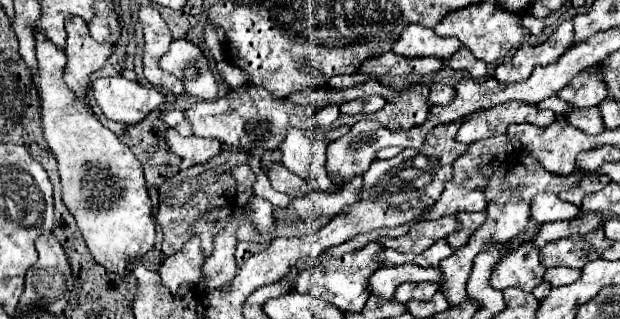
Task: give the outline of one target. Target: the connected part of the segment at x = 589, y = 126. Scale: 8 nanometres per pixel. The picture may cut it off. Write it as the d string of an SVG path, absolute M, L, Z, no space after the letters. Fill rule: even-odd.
M582 108L582 110L574 110L568 120L568 124L580 128L582 132L588 132L592 136L604 132L604 122L602 122L602 114L598 108Z

